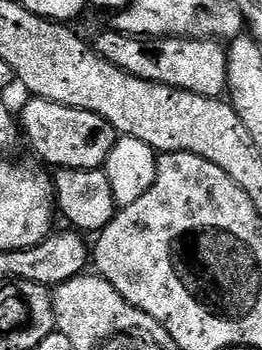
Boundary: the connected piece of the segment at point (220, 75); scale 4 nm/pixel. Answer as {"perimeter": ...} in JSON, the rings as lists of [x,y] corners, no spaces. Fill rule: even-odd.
{"perimeter":[[[116,30],[108,31],[95,40],[95,47],[104,60],[119,66],[119,70],[147,82],[182,88],[203,96],[221,98],[226,95],[229,83],[225,57],[227,48],[224,43],[215,40],[188,40],[186,36],[142,38]]]}

